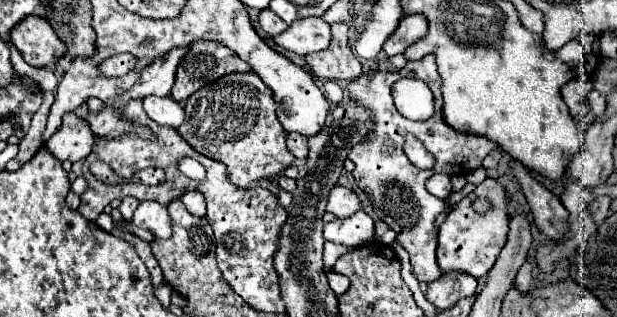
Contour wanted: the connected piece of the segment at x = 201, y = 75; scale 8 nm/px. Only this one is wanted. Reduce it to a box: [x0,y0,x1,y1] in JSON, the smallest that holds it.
[171,40,251,102]

